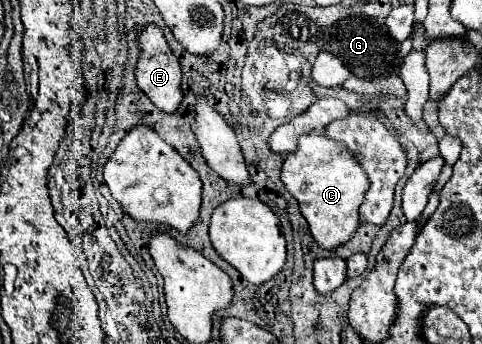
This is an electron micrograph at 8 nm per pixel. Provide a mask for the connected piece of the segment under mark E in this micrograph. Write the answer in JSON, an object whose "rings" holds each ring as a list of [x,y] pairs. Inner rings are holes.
{"rings":[[[145,25],[137,31],[135,35],[137,47],[139,47],[139,59],[135,65],[135,79],[139,89],[153,101],[153,105],[165,113],[173,113],[173,109],[177,109],[177,105],[183,99],[181,93],[181,67],[177,57],[171,53],[163,31],[157,25]]]}

